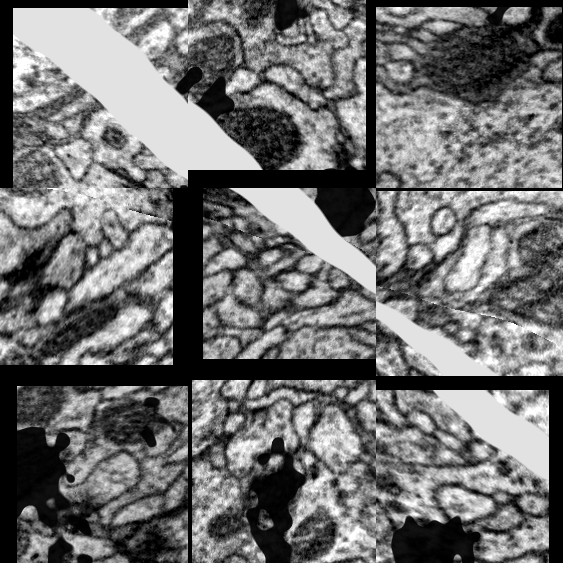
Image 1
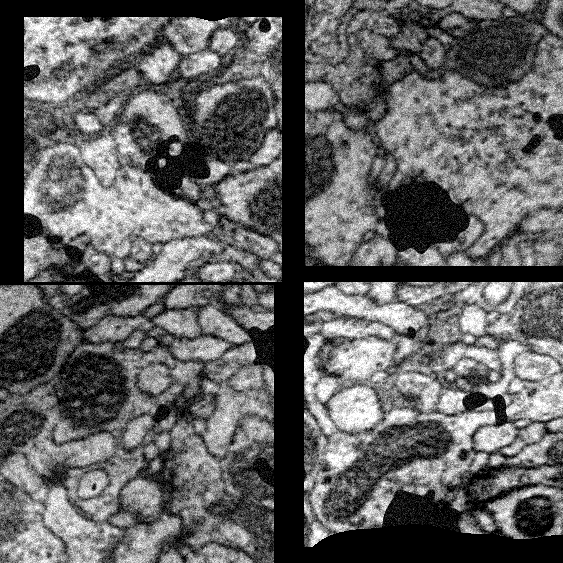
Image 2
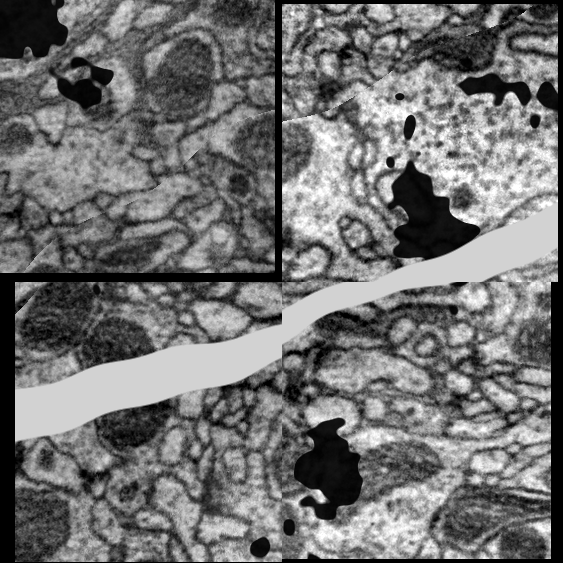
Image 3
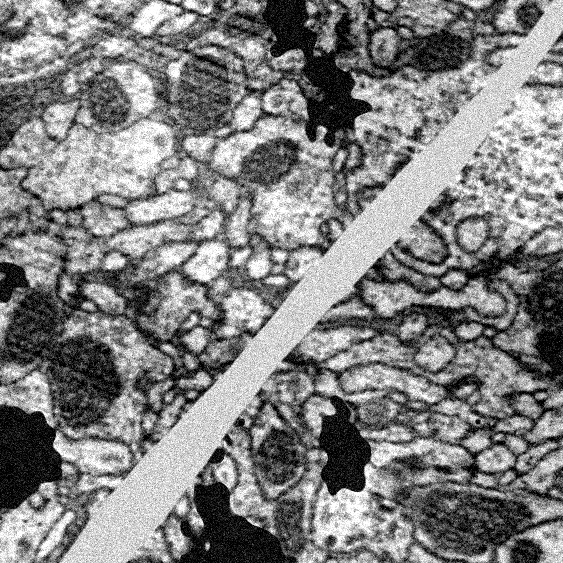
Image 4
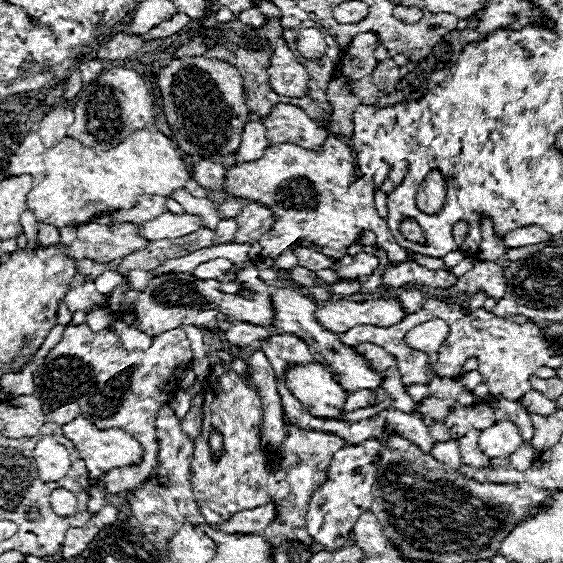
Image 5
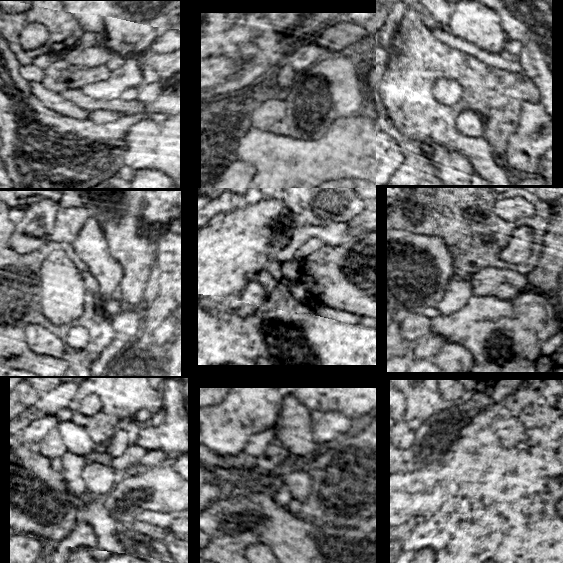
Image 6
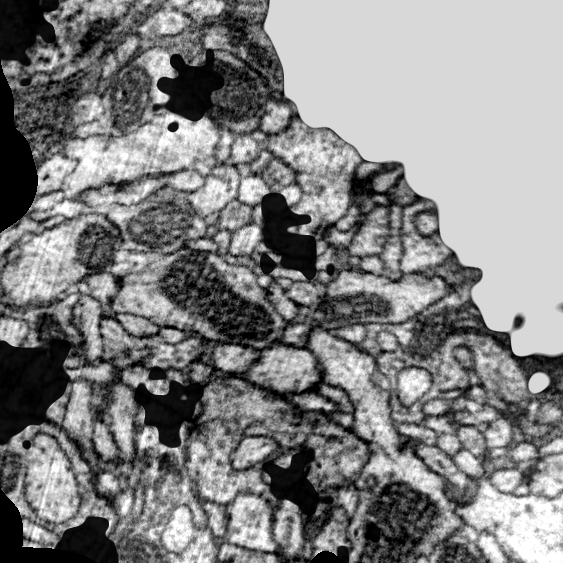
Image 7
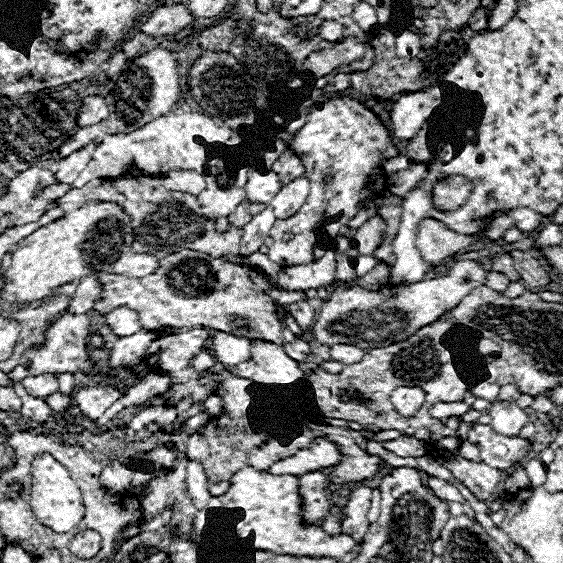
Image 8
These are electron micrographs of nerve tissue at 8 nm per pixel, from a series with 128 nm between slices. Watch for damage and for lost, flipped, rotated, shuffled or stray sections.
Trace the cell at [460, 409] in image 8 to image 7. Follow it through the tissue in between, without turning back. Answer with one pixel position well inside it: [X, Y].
[434, 408]

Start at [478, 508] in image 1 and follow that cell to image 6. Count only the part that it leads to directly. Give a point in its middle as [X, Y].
[125, 77]

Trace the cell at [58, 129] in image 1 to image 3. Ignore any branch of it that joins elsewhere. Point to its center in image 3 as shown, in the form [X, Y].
[52, 89]

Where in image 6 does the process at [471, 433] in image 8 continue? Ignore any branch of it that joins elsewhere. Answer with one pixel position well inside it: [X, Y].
[61, 77]

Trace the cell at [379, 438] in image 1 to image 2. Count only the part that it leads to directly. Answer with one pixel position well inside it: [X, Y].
[452, 402]

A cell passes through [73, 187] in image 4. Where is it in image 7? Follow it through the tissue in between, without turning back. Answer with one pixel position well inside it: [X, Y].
[185, 140]

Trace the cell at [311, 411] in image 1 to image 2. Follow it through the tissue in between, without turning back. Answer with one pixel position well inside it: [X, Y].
[329, 385]

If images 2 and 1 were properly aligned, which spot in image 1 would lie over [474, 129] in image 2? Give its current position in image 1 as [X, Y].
[450, 131]

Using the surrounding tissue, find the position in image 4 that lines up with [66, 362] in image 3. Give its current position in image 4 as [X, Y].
[36, 386]

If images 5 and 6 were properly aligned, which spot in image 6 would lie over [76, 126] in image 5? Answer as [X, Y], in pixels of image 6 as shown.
[285, 121]

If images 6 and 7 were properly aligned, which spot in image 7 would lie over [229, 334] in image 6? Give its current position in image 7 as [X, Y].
[18, 339]

